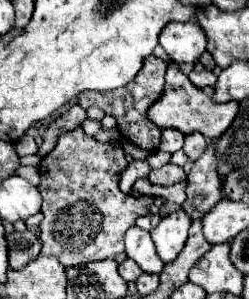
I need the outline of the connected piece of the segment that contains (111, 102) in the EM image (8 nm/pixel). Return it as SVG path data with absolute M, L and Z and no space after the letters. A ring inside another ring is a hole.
M150 54L150 58L146 58L142 70L136 74L134 82L126 84L124 88L120 88L116 92L82 92L82 94L78 94L78 104L82 108L90 108L90 106L102 108L106 114L112 114L118 120L118 130L120 130L120 134L126 140L130 140L136 146L142 146L142 148L148 148L148 150L156 150L158 142L160 142L160 128L154 126L146 118L146 110L162 94L166 66L168 66L168 62L164 62L162 58Z

